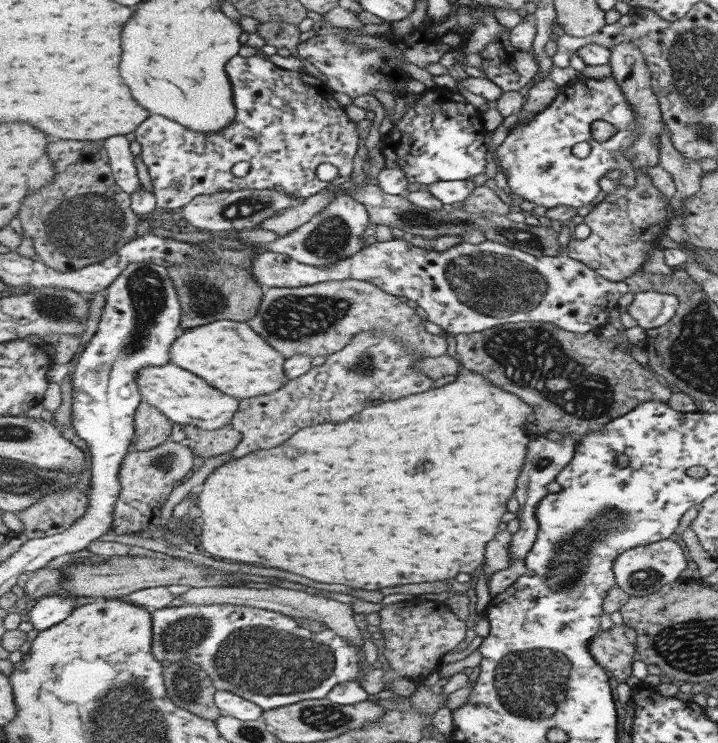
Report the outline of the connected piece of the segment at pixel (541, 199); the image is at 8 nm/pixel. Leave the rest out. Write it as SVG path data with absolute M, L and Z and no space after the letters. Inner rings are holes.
M611 73L610 77L601 80L587 79L581 75L575 84L562 87L560 96L539 114L531 115L531 118L517 123L495 152L508 181L507 191L547 209L559 206L579 208L596 203L605 194L600 182L609 172L619 168L619 162L611 152L620 152L628 158L634 143L634 110L614 75ZM597 120L609 122L618 131L606 141L597 142L591 137L591 124ZM579 142L587 142L591 146L589 155L584 158L577 158L573 154L573 146Z

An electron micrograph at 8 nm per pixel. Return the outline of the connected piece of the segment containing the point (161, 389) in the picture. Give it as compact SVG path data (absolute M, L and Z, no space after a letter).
M171 362L163 366L142 368L138 372L136 381L142 402L148 402L158 408L177 425L195 425L205 430L222 429L229 423L232 424L241 402L241 399L221 392L211 386L210 382Z

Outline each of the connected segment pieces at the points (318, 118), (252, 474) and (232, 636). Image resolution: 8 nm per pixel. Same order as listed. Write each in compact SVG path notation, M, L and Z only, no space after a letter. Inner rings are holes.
M256 55L234 56L226 64L226 71L233 85L237 114L232 125L224 128L221 133L202 133L187 129L181 123L163 115L151 115L136 130L135 138L140 143L141 157L148 168L160 210L183 209L195 197L226 190L280 190L298 201L311 198L328 186L329 182L317 176L317 168L321 164L332 164L342 177L353 172L353 160L359 152L359 129L357 130L356 122L347 114L346 106L335 100L335 90L328 83L303 71L280 68L271 60ZM235 162L250 163L245 177L235 177ZM175 182L180 187L175 187Z
M462 367L460 375L456 378L455 382L441 388L435 387L424 393L403 397L397 402L371 406L371 410L363 410L359 416L343 424L327 422L321 426L301 429L279 448L249 453L217 467L198 489L199 508L203 510L201 518L203 518L205 550L221 558L239 560L247 564L263 564L269 568L295 572L317 582L347 584L363 590L437 582L437 580L453 579L461 572L473 574L485 562L485 546L495 538L499 524L507 514L507 502L515 494L517 478L527 458L527 442L531 442L533 438L527 428L527 416L531 416L534 412L533 407L523 402L522 398L495 386L482 374Z
M202 604L165 607L154 612L154 655L161 662L183 655L200 664L218 690L237 694L265 711L280 709L297 702L328 699L331 690L343 682L357 681L362 671L362 646L350 644L335 630L319 633L297 625L295 619L264 608L231 604Z

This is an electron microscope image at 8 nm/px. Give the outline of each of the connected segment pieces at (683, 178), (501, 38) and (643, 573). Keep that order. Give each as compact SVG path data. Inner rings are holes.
M663 122L663 132L659 136L658 165L672 178L675 192L672 194L671 209L675 217L681 215L681 200L695 194L700 189L701 167L699 162L683 158L670 143L670 132Z
M510 31L497 35L479 53L484 58L480 67L465 66L459 72L468 77L487 77L505 93L532 85L540 71L536 56L528 50L517 50L511 42Z
M665 538L662 541L626 550L621 554L614 564L616 584L627 591L631 597L647 596L661 589L663 585L673 582L685 570L685 566L687 562L683 550L675 542Z

